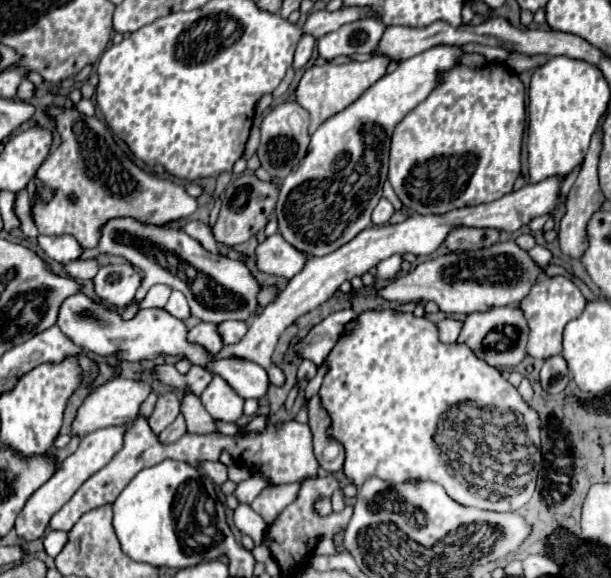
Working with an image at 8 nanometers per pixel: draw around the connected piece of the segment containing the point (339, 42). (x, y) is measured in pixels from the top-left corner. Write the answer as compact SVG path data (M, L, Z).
M360 19L340 29L326 33L318 39L318 53L322 59L332 61L342 55L372 53L384 33L384 25L378 19Z

